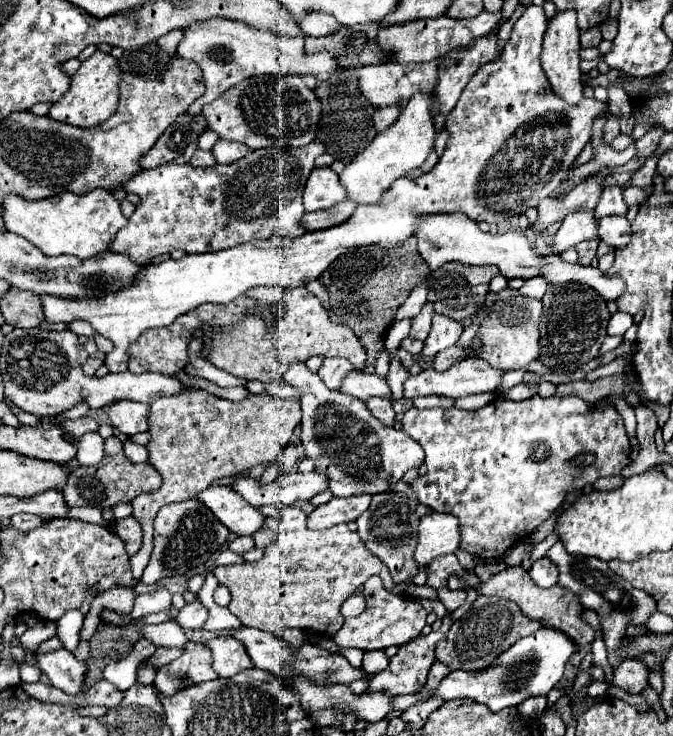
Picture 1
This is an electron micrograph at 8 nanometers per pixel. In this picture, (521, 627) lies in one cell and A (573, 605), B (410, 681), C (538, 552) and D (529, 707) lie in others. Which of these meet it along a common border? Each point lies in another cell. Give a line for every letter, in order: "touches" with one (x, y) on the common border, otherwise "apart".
A: touches (517, 606)
B: touches (441, 639)
C: apart
D: apart

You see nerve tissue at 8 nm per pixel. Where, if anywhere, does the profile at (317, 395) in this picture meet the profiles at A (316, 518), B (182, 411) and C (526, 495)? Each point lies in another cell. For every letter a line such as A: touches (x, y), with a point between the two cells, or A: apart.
A: touches (353, 494)
B: touches (300, 412)
C: touches (417, 442)

